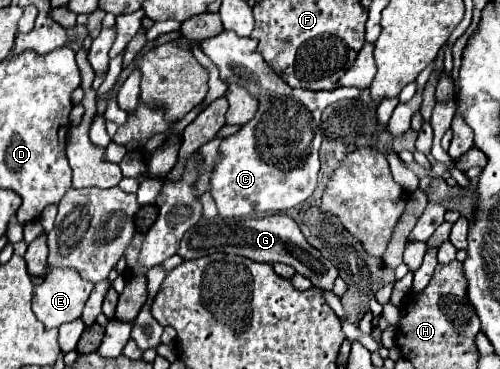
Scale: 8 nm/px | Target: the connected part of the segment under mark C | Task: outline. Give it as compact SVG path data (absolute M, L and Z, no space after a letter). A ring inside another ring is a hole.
M222 30L218 36L200 42L202 52L220 70L220 78L226 84L242 84L260 102L256 116L220 146L222 158L212 176L212 198L222 218L282 212L304 202L314 192L320 170L318 150L322 142L322 110L336 104L336 100L358 98L362 92L360 88L338 88L330 92L290 88L268 68L256 46L254 38L242 38L232 30Z

